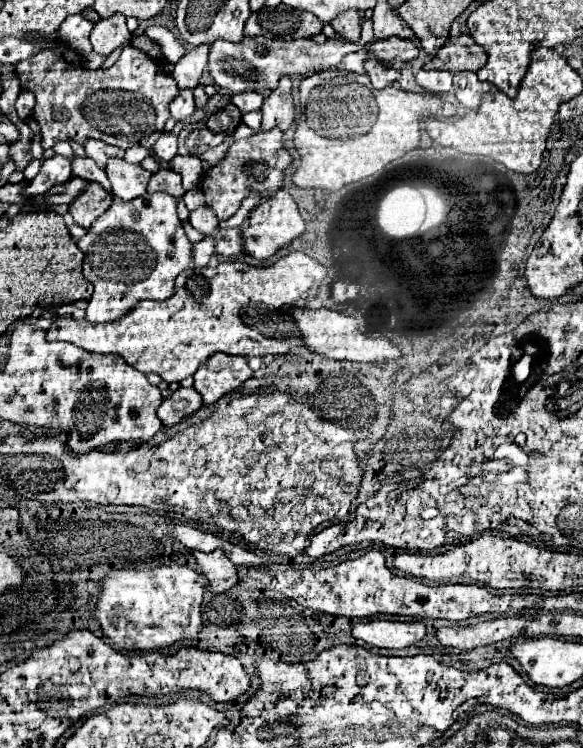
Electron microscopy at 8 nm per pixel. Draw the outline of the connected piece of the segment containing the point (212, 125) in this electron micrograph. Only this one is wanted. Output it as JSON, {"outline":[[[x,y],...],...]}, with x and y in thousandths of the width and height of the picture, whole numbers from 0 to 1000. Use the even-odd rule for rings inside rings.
{"outline":[[[395,138],[384,148],[360,154],[353,170],[357,170],[364,178],[391,178],[391,180],[398,180],[401,172],[405,172],[412,164],[415,164],[415,151]]]}

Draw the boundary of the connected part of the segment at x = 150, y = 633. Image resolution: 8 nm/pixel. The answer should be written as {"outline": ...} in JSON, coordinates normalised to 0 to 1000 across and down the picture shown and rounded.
{"outline":[[[302,753],[254,761],[192,763],[175,777],[165,828],[209,870],[271,870],[316,854],[336,854],[346,841],[343,809],[353,771]]]}

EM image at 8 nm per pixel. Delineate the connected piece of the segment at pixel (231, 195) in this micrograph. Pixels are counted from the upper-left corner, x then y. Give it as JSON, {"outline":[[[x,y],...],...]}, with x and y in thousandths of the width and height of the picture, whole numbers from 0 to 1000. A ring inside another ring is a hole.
{"outline":[[[477,170],[460,178],[443,175],[425,186],[401,189],[391,199],[388,213],[350,231],[343,253],[353,261],[353,274],[367,279],[377,295],[388,295],[408,282],[415,269],[432,255],[443,255],[449,266],[473,261],[473,255],[484,253],[487,247],[484,237],[497,221],[501,221],[501,207],[491,202],[484,191],[484,175],[477,175]]]}

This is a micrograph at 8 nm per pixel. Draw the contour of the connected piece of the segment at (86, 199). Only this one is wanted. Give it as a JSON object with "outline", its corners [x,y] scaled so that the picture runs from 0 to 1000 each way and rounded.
{"outline":[[[151,245],[148,255],[141,255],[141,261],[134,261],[134,266],[120,274],[120,285],[137,303],[151,306],[189,274],[192,261],[178,250],[168,250],[168,245]]]}

